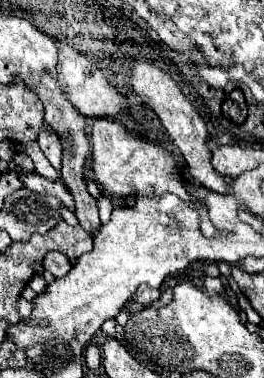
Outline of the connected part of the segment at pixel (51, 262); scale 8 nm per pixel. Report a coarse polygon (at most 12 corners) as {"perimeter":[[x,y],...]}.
{"perimeter":[[51,252],[43,268],[55,278],[71,270],[71,262],[61,252]]}

